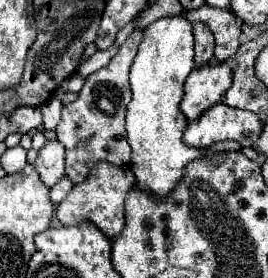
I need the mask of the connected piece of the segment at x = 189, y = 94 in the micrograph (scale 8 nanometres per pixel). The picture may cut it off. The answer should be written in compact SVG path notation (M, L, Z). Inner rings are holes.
M209 62L195 68L185 80L185 98L181 102L187 120L195 120L207 108L221 102L231 86L231 78L233 70L229 62Z

